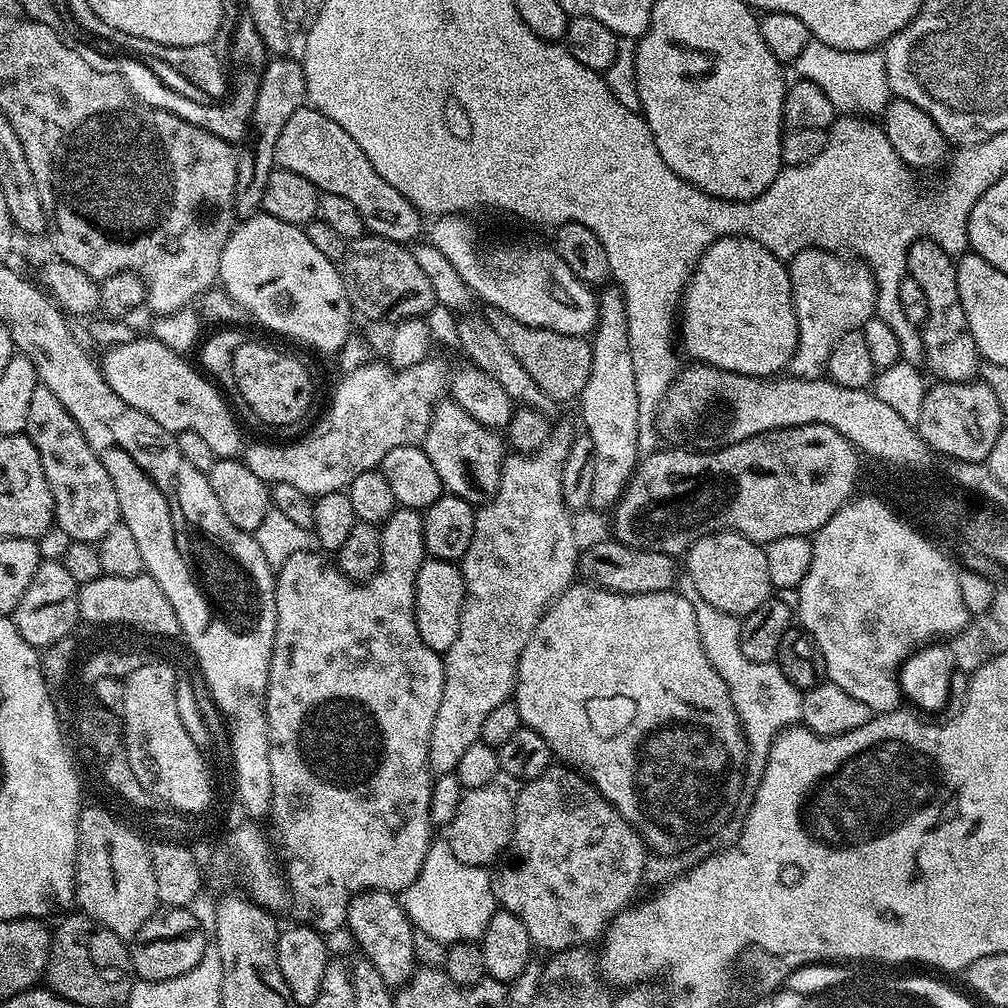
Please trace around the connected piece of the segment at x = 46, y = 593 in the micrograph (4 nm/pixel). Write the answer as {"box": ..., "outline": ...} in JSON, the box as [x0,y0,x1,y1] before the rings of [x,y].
{"box":[14,562,80,650],"outline":[[[41,562],[34,574],[34,582],[30,582],[26,588],[26,594],[22,596],[22,602],[18,602],[14,613],[18,634],[22,634],[22,638],[26,638],[26,642],[30,642],[30,646],[37,650],[46,649],[66,637],[80,620],[79,593],[80,585],[74,582],[74,578],[70,578],[63,562]]]}

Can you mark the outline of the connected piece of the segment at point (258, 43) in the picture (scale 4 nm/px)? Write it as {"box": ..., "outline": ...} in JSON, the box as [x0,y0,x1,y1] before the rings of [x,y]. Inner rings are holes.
{"box":[124,14,270,145],"outline":[[[247,14],[239,17],[236,25],[230,30],[230,36],[232,36],[230,91],[223,102],[205,102],[195,95],[192,95],[193,97],[183,96],[182,93],[175,92],[170,85],[164,84],[163,78],[155,72],[155,70],[157,71],[155,67],[144,62],[136,66],[133,74],[124,78],[126,86],[132,91],[134,98],[146,106],[166,110],[194,126],[205,128],[210,134],[222,138],[230,145],[239,145],[239,140],[243,141],[249,135],[254,114],[254,102],[258,99],[258,86],[262,82],[262,74],[266,70],[270,54],[266,50],[266,42],[262,42],[262,34],[258,34],[258,29],[254,26],[254,18],[250,18]]]}

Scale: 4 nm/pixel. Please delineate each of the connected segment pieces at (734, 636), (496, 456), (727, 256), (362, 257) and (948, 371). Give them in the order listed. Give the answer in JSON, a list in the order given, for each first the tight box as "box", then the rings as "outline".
[{"box":[678,574,801,761],"outline":[[[686,574],[679,577],[678,591],[682,598],[686,598],[686,602],[690,602],[690,606],[694,606],[694,614],[698,618],[698,638],[702,642],[702,650],[706,650],[706,658],[710,658],[710,666],[714,666],[714,670],[718,670],[722,682],[726,682],[726,686],[730,690],[730,698],[740,719],[740,730],[747,741],[749,753],[753,757],[757,756],[757,761],[767,760],[768,751],[776,737],[784,729],[793,727],[800,720],[801,689],[793,686],[790,678],[786,678],[786,674],[782,674],[782,670],[775,662],[771,664],[750,662],[750,658],[746,658],[746,654],[742,654],[742,646],[740,645],[741,617],[726,614],[726,610],[718,610],[718,606],[710,606],[710,602],[706,602],[706,598],[702,598],[702,594],[698,594],[698,590],[694,590],[694,582]]]},{"box":[422,398,506,506],"outline":[[[444,398],[435,405],[432,411],[432,420],[422,441],[422,447],[426,458],[430,458],[434,470],[438,470],[438,478],[442,478],[445,493],[462,498],[474,506],[487,504],[492,499],[492,495],[500,485],[500,467],[504,464],[506,455],[505,441],[501,437],[500,441],[496,436],[499,435],[493,429],[482,426],[482,422],[470,418],[470,414],[466,414],[466,410],[462,410],[462,406],[458,406],[455,400]]]},{"box":[678,236,798,378],"outline":[[[727,236],[721,240],[716,240],[702,254],[702,258],[692,270],[692,277],[688,279],[688,286],[682,293],[682,312],[684,317],[678,320],[678,336],[684,339],[684,348],[692,355],[693,361],[709,364],[715,368],[721,368],[727,372],[736,372],[740,376],[754,376],[757,378],[772,378],[783,373],[791,362],[793,354],[796,352],[796,339],[798,330],[796,329],[796,315],[792,309],[791,299],[786,295],[786,264],[779,260],[773,252],[766,250],[758,242],[748,240],[745,236]]]},{"box":[339,235,437,322],"outline":[[[362,235],[347,245],[339,269],[353,313],[360,315],[361,312],[368,320],[399,322],[424,318],[431,308],[437,307],[430,278],[422,274],[418,262],[414,262],[411,251],[405,245],[395,244],[381,236]]]},{"box":[906,240,982,381],"outline":[[[916,240],[906,254],[907,275],[918,282],[922,294],[926,294],[928,314],[922,325],[924,338],[924,364],[927,371],[936,375],[937,381],[971,380],[981,371],[982,357],[970,334],[966,310],[962,310],[962,298],[958,298],[958,274],[956,260],[938,242]]]}]

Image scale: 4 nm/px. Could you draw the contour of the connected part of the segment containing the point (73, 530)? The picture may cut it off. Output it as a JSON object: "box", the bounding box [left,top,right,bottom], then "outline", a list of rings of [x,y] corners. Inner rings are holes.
{"box":[24,386,121,544],"outline":[[[42,386],[34,390],[34,398],[30,398],[30,414],[26,418],[24,432],[34,442],[38,450],[38,458],[42,458],[42,470],[46,470],[46,482],[50,482],[50,490],[54,494],[54,510],[56,518],[55,527],[66,530],[73,540],[81,540],[87,544],[96,544],[103,536],[110,534],[114,525],[121,523],[120,507],[118,506],[118,494],[114,490],[114,482],[110,482],[110,474],[106,474],[106,466],[98,462],[98,454],[90,450],[90,442],[78,430],[78,422],[70,418],[70,410],[50,394]]]}

